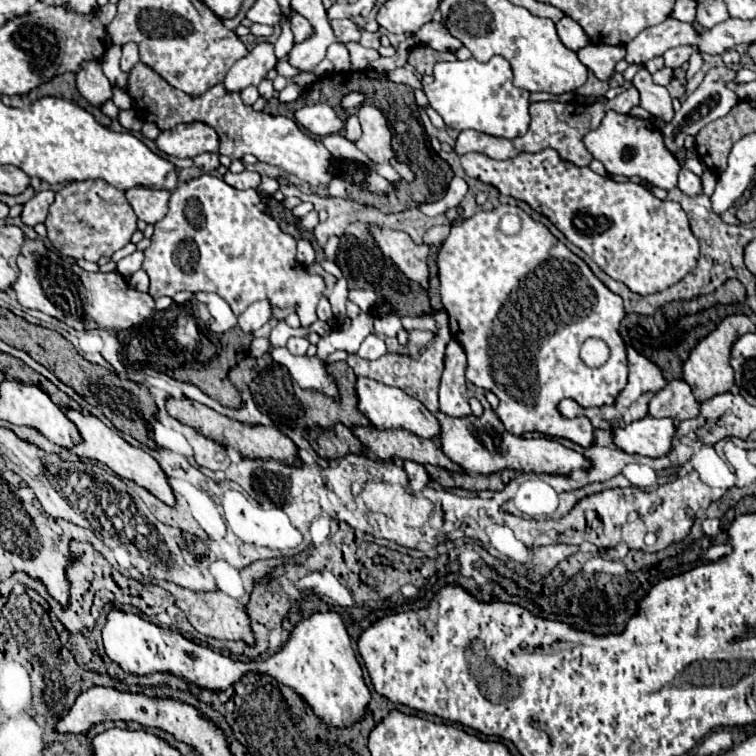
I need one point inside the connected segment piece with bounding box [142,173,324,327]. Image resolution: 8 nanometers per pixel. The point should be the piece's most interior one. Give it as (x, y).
(215, 238)

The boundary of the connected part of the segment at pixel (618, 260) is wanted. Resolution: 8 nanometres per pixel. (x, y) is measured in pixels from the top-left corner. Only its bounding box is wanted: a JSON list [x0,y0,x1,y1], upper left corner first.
[460,149,698,293]

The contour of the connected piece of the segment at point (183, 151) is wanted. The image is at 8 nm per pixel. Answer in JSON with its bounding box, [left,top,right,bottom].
[156,123,218,157]

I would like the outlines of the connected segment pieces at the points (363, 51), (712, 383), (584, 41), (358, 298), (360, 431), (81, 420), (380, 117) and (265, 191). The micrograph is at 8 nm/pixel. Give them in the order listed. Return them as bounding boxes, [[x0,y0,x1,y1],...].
[[344,41,380,71],[682,315,754,401],[556,17,592,51],[348,289,376,311],[352,425,462,471],[64,409,174,505],[354,104,394,165],[258,177,280,197]]

